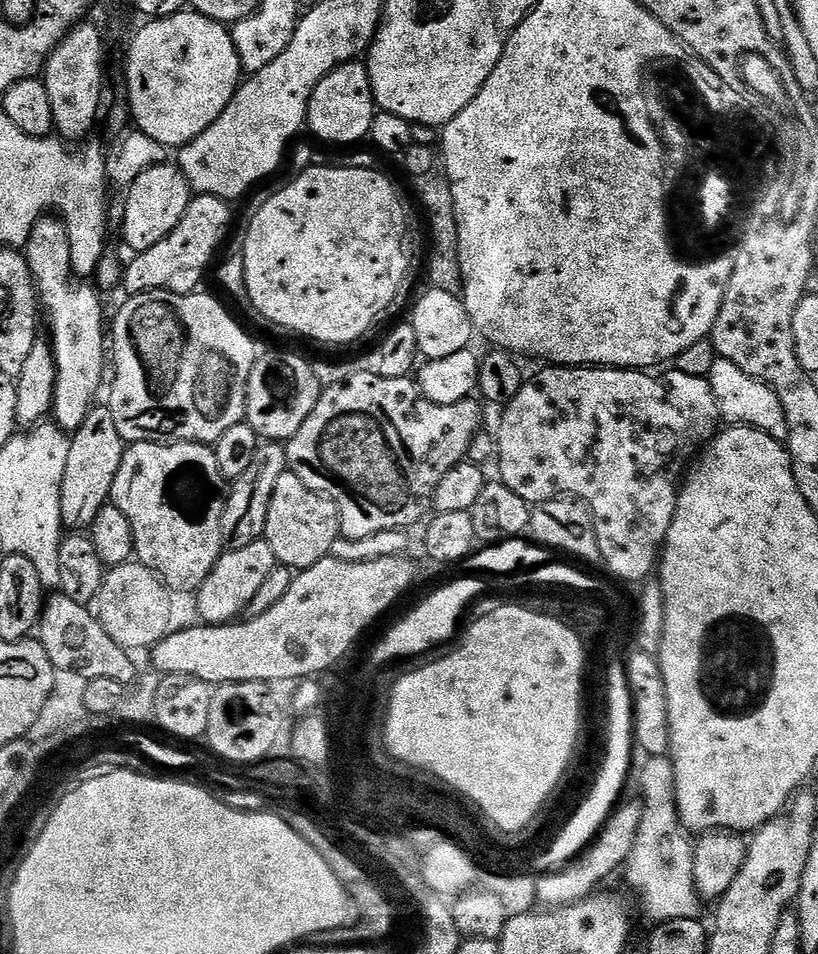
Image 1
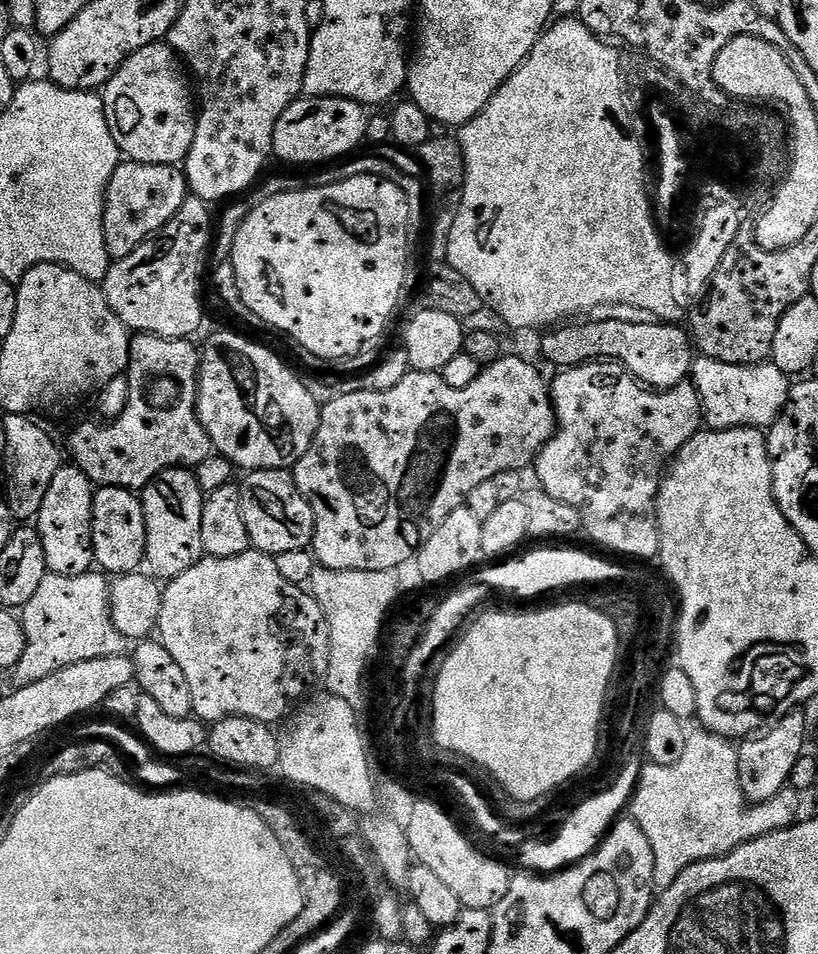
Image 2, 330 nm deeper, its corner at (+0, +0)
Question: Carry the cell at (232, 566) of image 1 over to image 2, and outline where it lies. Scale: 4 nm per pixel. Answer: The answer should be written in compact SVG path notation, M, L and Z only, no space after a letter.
M249 550L234 558L199 560L194 566L190 566L190 570L186 570L186 574L178 574L178 578L167 581L163 593L158 639L166 646L166 650L170 650L174 662L178 662L178 667L182 669L182 674L186 674L186 682L190 682L190 694L194 697L195 719L203 720L205 725L217 724L219 720L231 716L241 716L276 726L284 715L287 717L305 699L304 691L307 688L314 687L319 680L321 683L327 677L330 666L330 626L326 622L326 614L311 591L305 590L301 585L286 582L286 578L282 578L275 559L268 553Z

